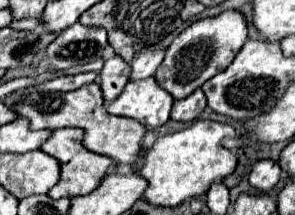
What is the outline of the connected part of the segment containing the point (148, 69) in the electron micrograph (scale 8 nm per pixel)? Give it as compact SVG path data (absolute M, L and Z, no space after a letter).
M147 47L147 49L139 51L133 57L133 61L131 61L131 75L129 75L129 79L137 81L137 79L151 77L157 71L157 67L161 65L163 55L165 55L165 51L161 51L157 47Z

